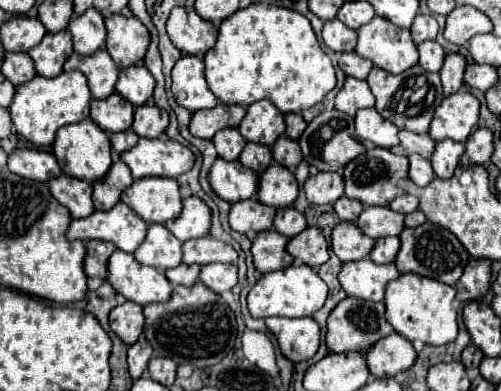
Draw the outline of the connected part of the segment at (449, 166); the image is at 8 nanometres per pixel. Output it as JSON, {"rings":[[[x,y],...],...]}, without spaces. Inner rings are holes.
{"rings":[[[453,139],[439,141],[435,145],[435,153],[431,157],[435,175],[441,177],[441,179],[449,179],[455,173],[455,169],[459,165],[459,159],[461,159],[463,153],[465,153],[465,145],[463,143],[457,143]]]}

